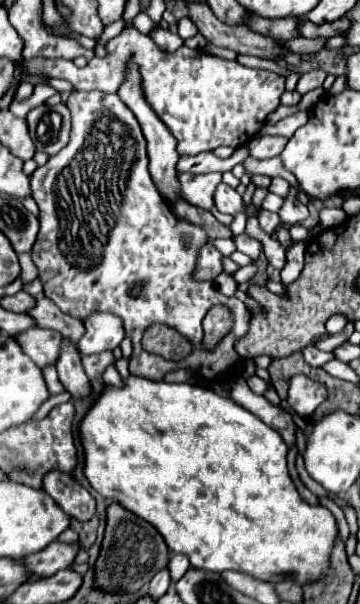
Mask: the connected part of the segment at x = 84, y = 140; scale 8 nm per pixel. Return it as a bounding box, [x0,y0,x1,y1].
[30,91,252,381]

